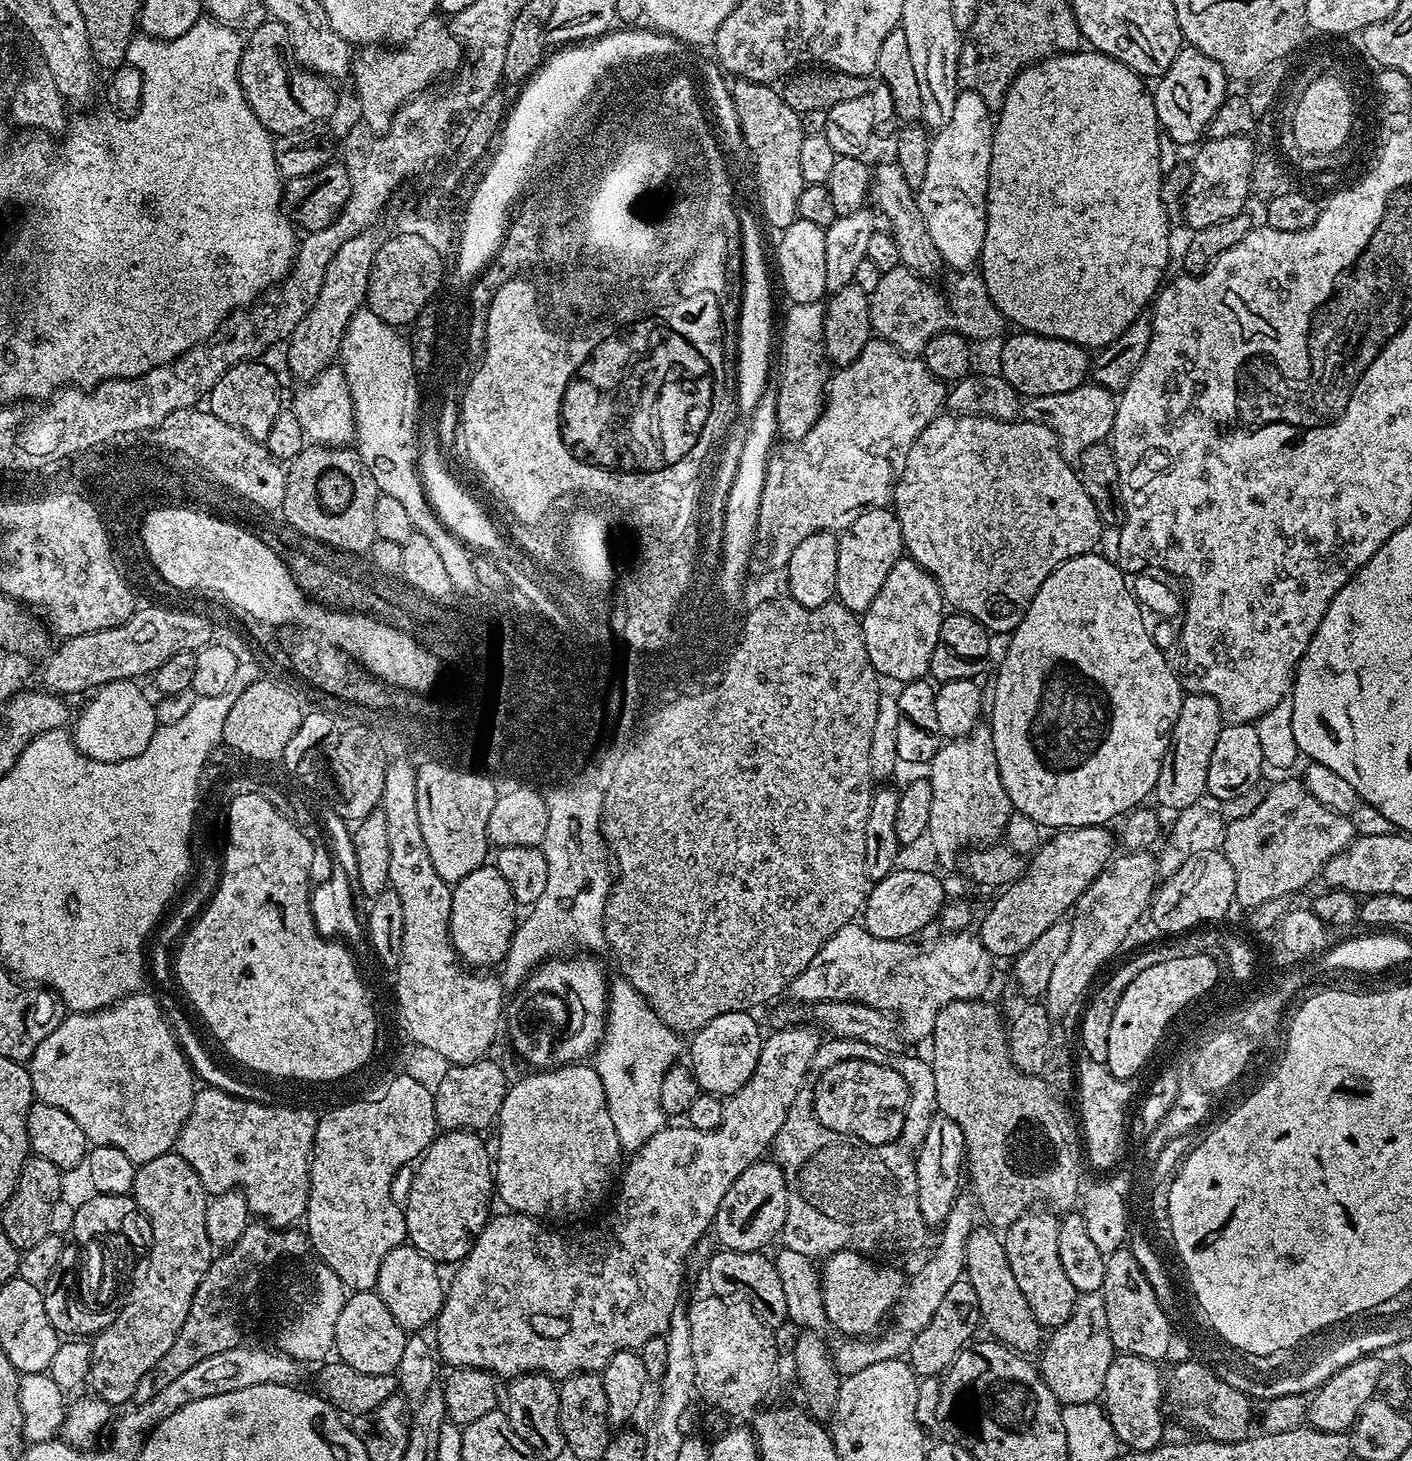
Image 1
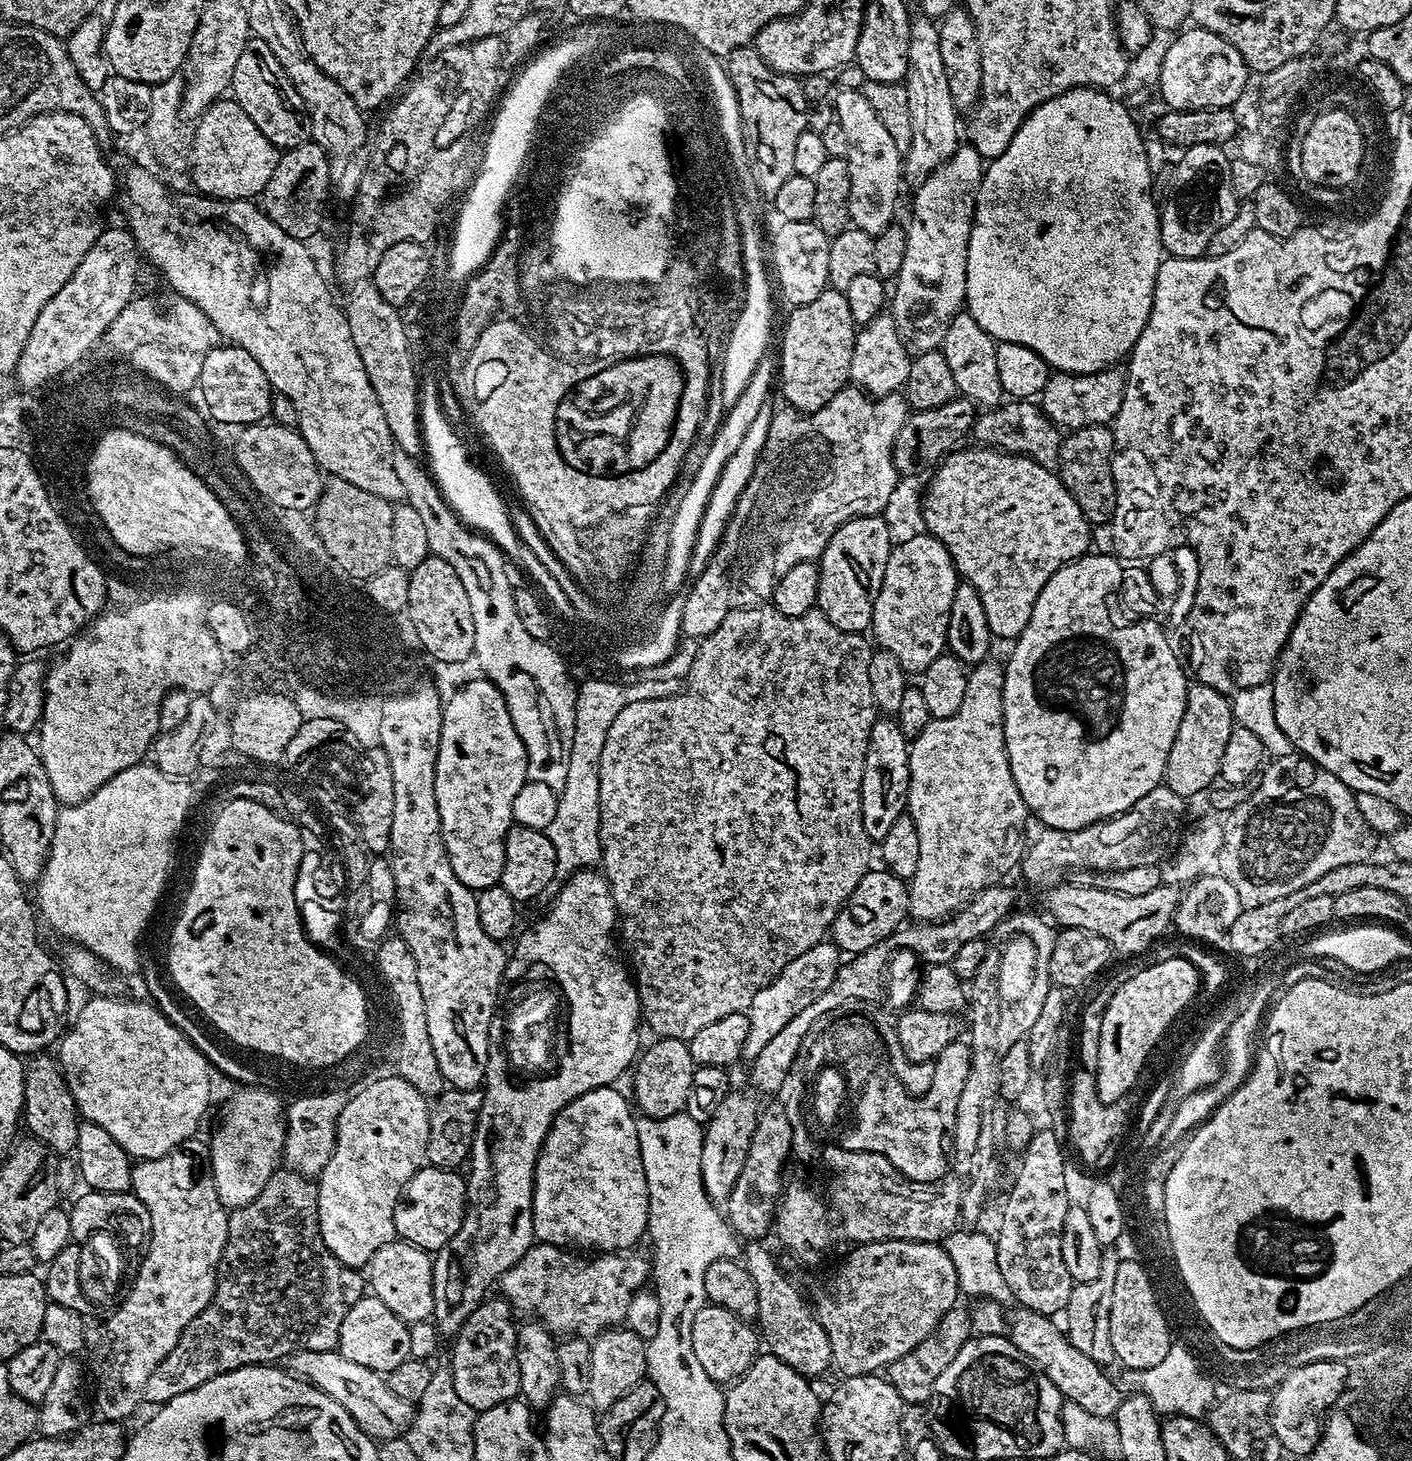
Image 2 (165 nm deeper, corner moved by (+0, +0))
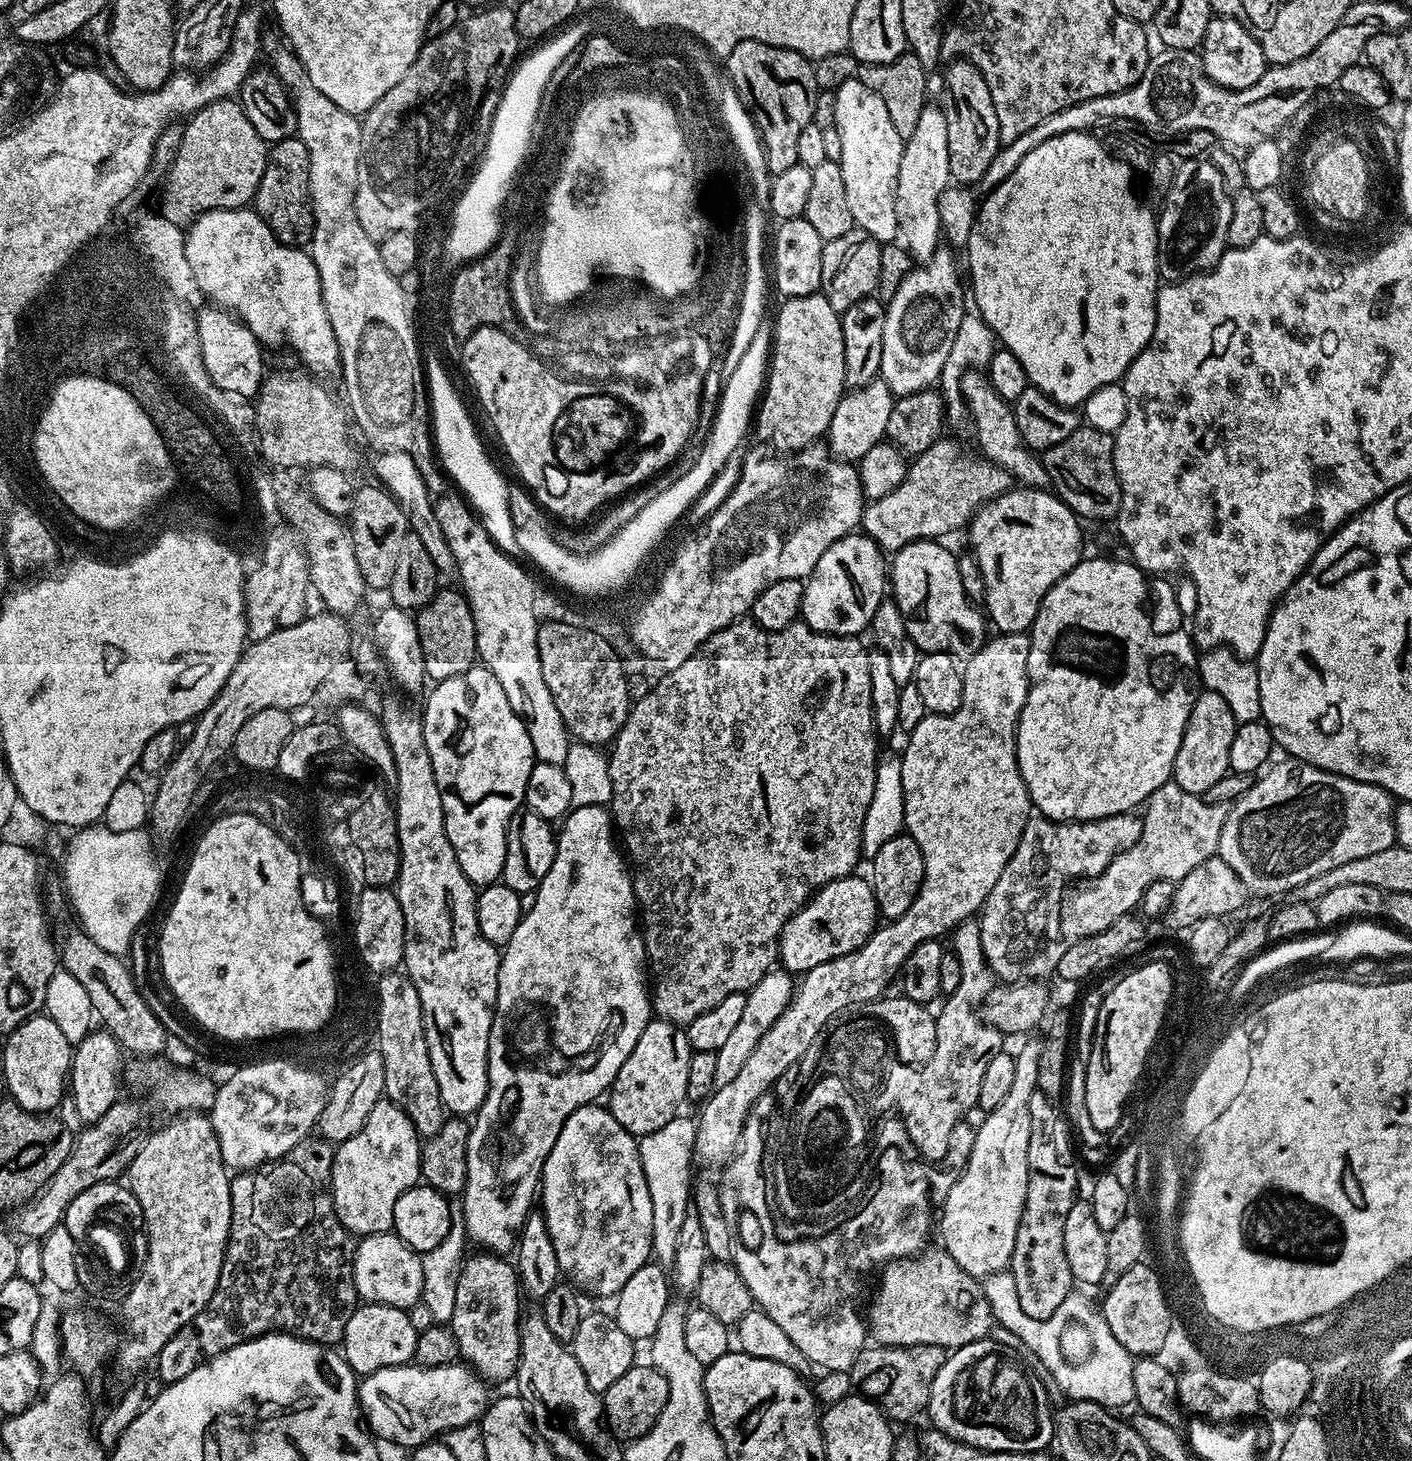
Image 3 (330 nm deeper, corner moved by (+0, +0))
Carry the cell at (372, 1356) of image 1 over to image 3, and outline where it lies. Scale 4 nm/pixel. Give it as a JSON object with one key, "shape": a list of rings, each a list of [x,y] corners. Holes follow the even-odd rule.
{"shape":[[[364,1302],[356,1307],[354,1314],[350,1314],[350,1322],[346,1322],[342,1360],[350,1365],[357,1377],[363,1378],[374,1374],[374,1370],[409,1363],[414,1357],[415,1345],[416,1331],[414,1326],[410,1326],[410,1318],[405,1309]]]}

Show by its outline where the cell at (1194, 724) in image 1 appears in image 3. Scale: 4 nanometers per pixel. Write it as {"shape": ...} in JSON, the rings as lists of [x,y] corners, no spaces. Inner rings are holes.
{"shape":[[[1201,691],[1194,702],[1194,710],[1190,710],[1190,718],[1186,722],[1186,730],[1182,734],[1182,746],[1178,746],[1178,754],[1174,758],[1172,780],[1195,796],[1203,796],[1218,778],[1222,778],[1230,770],[1230,746],[1234,742],[1237,722],[1230,712],[1225,698],[1214,692]]]}

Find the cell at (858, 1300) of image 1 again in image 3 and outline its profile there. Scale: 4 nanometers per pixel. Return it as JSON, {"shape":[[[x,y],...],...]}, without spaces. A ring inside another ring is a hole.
{"shape":[[[943,1248],[925,1249],[919,1255],[885,1265],[880,1284],[866,1316],[868,1330],[879,1347],[938,1345],[955,1350],[983,1340],[994,1326],[992,1307],[986,1302],[977,1277],[962,1270]]]}

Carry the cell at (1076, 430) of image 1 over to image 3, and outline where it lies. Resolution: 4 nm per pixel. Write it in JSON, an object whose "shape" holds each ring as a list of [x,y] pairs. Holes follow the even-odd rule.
{"shape":[[[947,438],[936,440],[934,446],[930,446],[930,450],[926,450],[909,463],[906,478],[902,478],[902,482],[898,482],[898,486],[894,486],[894,490],[890,490],[886,498],[873,500],[865,507],[862,521],[863,535],[869,536],[885,553],[895,554],[915,540],[948,538],[944,536],[958,531],[960,527],[961,531],[983,504],[1006,494],[1014,484],[1011,473],[1002,466],[987,458],[976,456],[964,452],[963,446],[955,444],[952,440]]]}

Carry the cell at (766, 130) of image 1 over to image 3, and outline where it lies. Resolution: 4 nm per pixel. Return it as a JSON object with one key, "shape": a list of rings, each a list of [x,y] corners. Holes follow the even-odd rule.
{"shape":[[[743,40],[738,42],[738,46],[734,46],[734,50],[730,50],[726,64],[728,64],[726,76],[731,86],[736,89],[737,95],[752,105],[753,111],[759,117],[763,128],[760,135],[768,142],[767,161],[770,170],[774,174],[782,170],[790,170],[790,166],[798,163],[798,137],[802,134],[802,129],[812,123],[812,115],[816,105],[818,89],[813,61],[806,59],[805,56],[794,50],[770,46],[766,42],[758,42],[757,40]]]}

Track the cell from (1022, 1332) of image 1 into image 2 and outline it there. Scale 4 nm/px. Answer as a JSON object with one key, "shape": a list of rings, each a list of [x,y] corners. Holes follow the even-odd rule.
{"shape":[[[1013,1307],[1007,1313],[1008,1337],[1018,1350],[1035,1362],[1043,1373],[1054,1383],[1061,1397],[1074,1401],[1089,1414],[1101,1418],[1115,1417],[1122,1399],[1122,1391],[1107,1376],[1105,1369],[1094,1358],[1088,1358],[1076,1346],[1069,1342],[1067,1333],[1053,1318],[1038,1314],[1029,1308]]]}

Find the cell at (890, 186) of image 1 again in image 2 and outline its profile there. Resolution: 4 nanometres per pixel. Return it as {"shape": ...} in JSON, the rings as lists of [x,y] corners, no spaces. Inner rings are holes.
{"shape":[[[961,310],[950,322],[950,326],[946,326],[946,338],[939,347],[951,373],[954,374],[959,395],[984,410],[997,407],[1005,399],[1002,382],[998,382],[996,346],[997,341],[993,340],[990,334],[986,334],[986,330],[978,326],[978,322],[974,322],[972,315]]]}

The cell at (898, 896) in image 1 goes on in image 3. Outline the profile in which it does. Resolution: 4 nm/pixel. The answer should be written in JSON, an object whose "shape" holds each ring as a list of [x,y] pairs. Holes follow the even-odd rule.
{"shape":[[[860,874],[843,876],[826,886],[822,886],[816,895],[798,909],[786,922],[786,926],[780,931],[778,941],[778,964],[783,971],[789,974],[803,974],[814,970],[814,966],[822,966],[822,962],[830,962],[834,958],[842,958],[854,950],[858,950],[872,937],[872,933],[878,927],[878,909],[876,895],[871,883],[864,880]]]}

